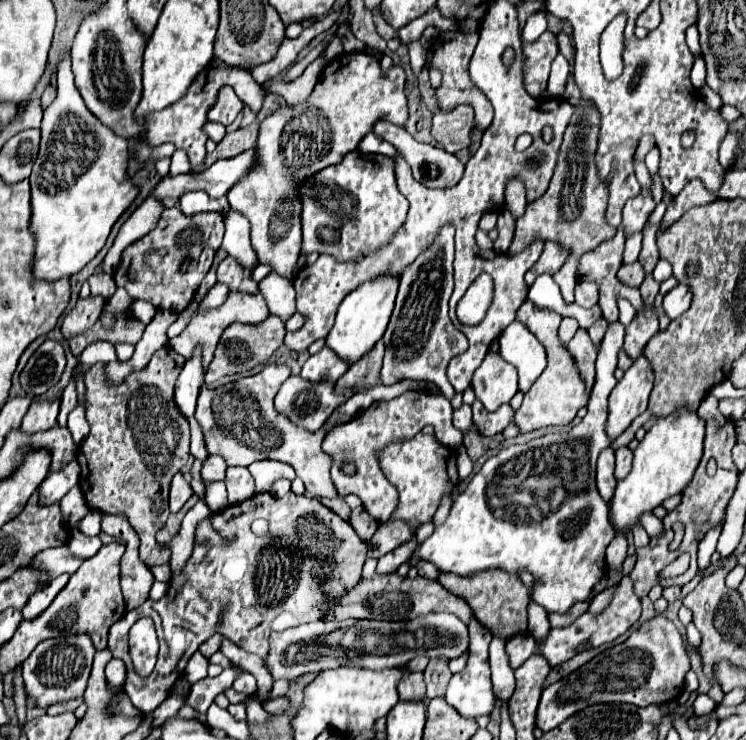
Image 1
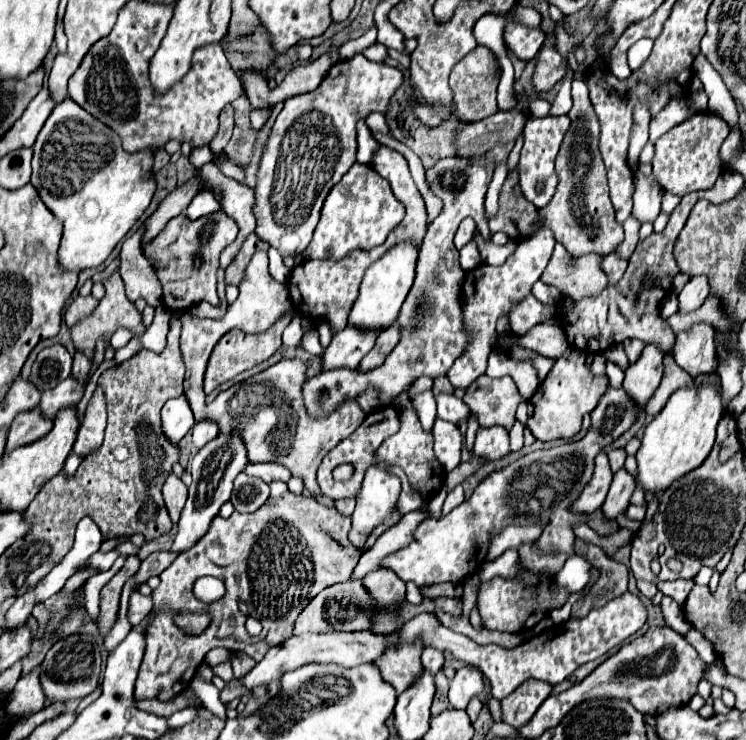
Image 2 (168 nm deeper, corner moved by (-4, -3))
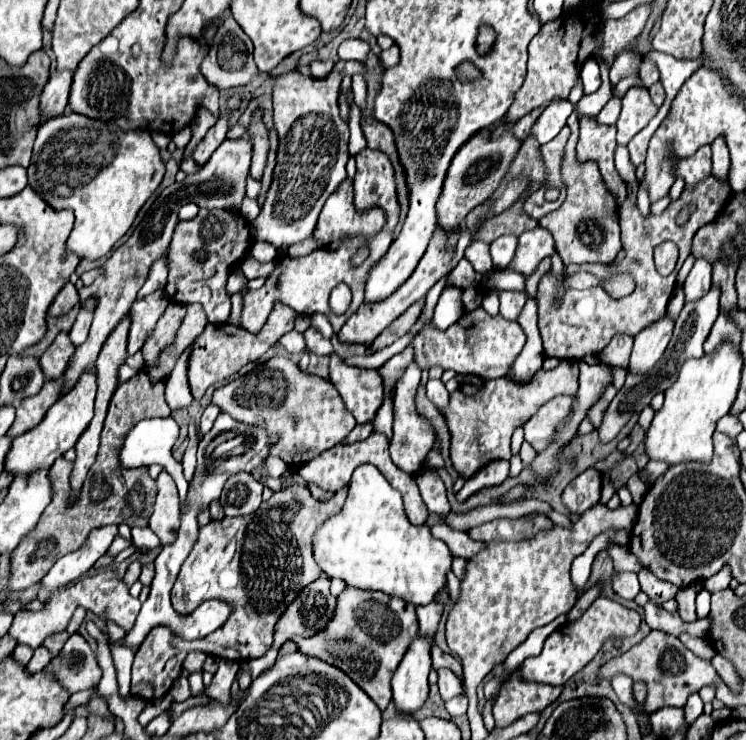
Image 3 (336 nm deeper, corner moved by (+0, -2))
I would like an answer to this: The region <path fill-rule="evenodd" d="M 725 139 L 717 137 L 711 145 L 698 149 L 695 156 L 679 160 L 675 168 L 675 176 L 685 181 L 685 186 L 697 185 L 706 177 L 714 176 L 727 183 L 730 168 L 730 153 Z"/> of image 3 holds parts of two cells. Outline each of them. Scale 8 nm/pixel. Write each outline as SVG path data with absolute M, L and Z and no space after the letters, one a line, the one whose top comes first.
M717 137L711 146L712 176L727 183L730 168L730 153L725 144L725 139Z
M711 145L698 149L695 156L679 160L675 168L675 176L685 181L685 186L697 185L706 177L712 176Z

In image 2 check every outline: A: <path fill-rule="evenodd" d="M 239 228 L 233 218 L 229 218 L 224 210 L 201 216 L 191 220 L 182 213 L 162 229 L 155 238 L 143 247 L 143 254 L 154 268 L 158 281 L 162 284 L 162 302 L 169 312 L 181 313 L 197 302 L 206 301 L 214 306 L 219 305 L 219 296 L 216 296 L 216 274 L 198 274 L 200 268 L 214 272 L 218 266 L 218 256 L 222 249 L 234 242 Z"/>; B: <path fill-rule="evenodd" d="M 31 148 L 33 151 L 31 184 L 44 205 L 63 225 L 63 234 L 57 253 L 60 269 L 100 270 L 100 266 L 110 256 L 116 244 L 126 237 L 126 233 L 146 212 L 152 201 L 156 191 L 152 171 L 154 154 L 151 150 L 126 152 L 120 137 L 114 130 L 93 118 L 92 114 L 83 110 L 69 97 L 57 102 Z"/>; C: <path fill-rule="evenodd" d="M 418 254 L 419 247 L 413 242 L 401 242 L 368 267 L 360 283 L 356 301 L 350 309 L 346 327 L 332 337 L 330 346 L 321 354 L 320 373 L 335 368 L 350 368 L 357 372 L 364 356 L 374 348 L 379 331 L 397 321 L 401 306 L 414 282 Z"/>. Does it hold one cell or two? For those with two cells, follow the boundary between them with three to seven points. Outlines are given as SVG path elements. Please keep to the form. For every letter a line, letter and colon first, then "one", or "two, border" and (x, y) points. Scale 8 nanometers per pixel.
A: one
B: one
C: two, border (347, 325), (350, 324), (359, 329), (375, 330), (378, 332)

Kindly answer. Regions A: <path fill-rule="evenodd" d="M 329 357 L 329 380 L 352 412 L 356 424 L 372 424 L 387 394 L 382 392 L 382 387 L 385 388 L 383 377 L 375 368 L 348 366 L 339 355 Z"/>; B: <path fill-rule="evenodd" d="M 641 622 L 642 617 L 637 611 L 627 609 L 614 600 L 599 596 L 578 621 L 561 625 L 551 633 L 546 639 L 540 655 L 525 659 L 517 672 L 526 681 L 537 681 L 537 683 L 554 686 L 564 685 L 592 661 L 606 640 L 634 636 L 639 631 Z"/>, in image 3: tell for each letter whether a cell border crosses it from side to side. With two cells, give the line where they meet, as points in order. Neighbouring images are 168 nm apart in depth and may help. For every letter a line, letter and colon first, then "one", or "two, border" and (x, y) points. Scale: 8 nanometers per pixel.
A: one
B: one

